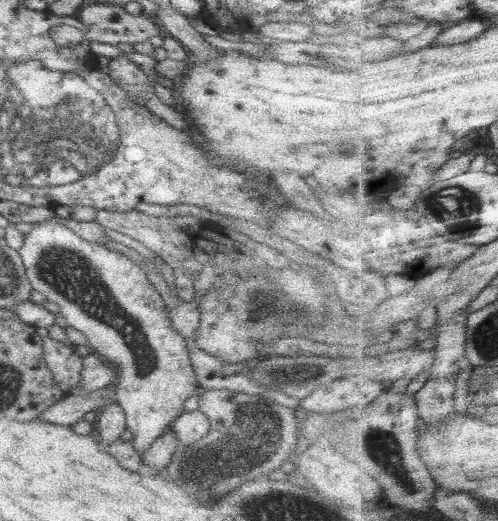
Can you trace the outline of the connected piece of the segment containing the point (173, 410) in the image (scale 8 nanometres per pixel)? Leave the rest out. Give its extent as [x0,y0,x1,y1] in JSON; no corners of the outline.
[17,217,199,456]

